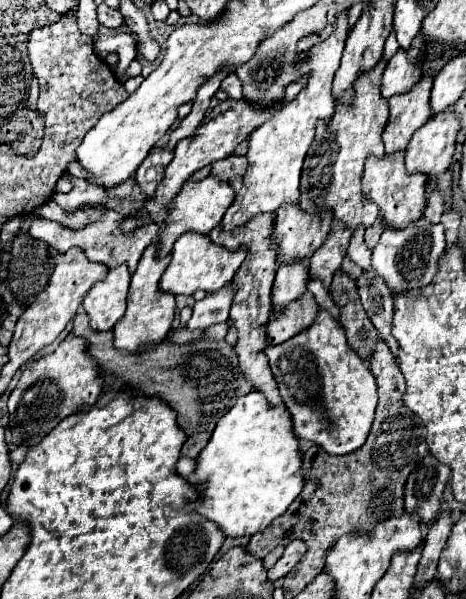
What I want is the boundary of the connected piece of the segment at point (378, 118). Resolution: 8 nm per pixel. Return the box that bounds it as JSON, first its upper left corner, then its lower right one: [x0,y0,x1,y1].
[300,61,388,233]

